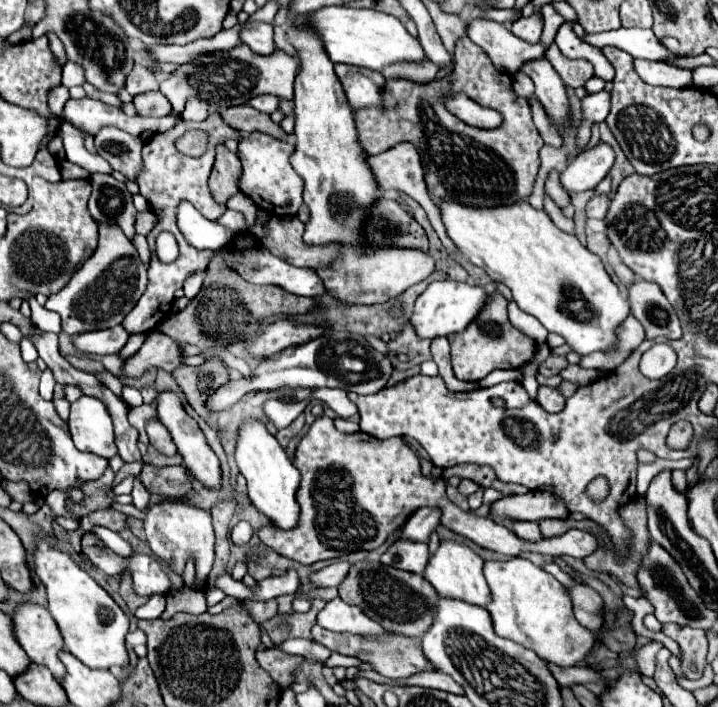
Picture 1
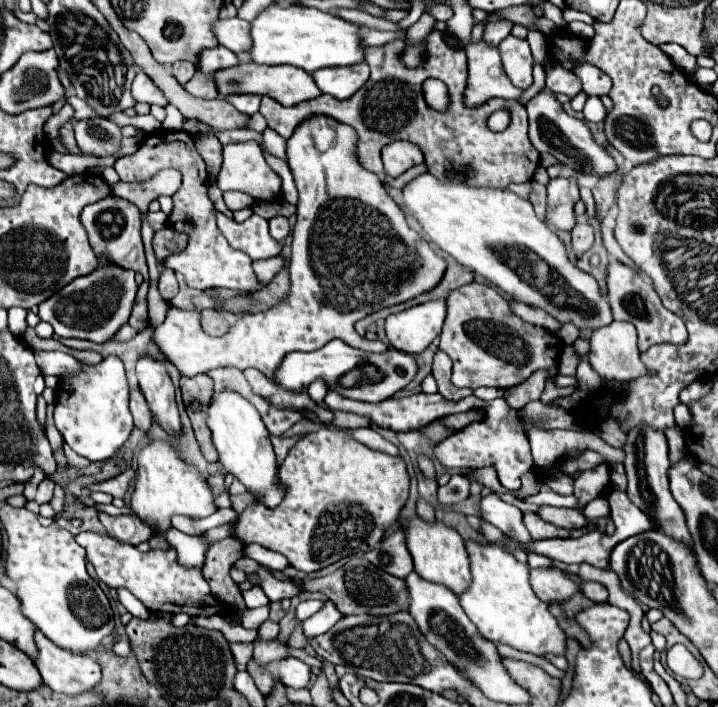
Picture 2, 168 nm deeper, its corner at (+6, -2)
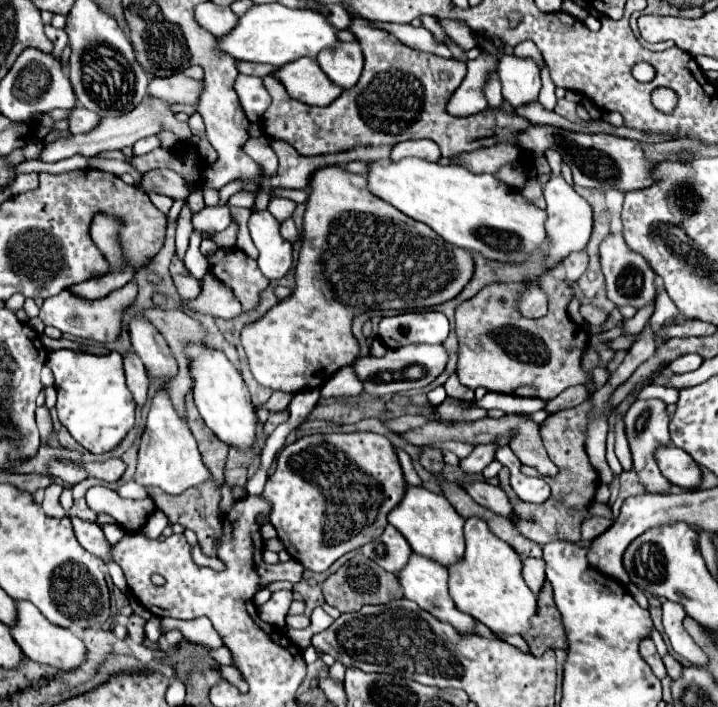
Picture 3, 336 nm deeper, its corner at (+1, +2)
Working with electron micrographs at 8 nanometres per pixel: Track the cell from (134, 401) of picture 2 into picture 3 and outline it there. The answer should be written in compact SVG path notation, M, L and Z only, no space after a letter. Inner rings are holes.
M136 352L124 354L124 370L126 370L126 384L132 392L138 406L144 406L148 400L148 374L142 364L142 360L136 356Z

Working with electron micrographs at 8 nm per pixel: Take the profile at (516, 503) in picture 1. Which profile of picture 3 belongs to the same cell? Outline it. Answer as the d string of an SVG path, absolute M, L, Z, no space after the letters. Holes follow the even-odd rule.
M600 516L584 518L582 520L582 542L590 542L594 536L600 536L610 524L612 524L612 520L600 518Z

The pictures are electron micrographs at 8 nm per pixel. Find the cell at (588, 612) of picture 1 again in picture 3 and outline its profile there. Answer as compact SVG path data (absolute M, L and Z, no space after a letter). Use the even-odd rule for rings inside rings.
M524 558L522 576L524 576L526 584L532 588L534 594L538 594L542 590L544 582L546 582L544 568L546 568L546 562L542 558Z

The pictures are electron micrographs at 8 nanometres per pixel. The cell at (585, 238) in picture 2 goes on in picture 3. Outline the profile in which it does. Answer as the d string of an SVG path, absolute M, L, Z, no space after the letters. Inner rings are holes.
M586 250L580 252L572 252L566 260L564 260L564 268L566 268L566 278L568 280L578 280L588 266L588 254Z

